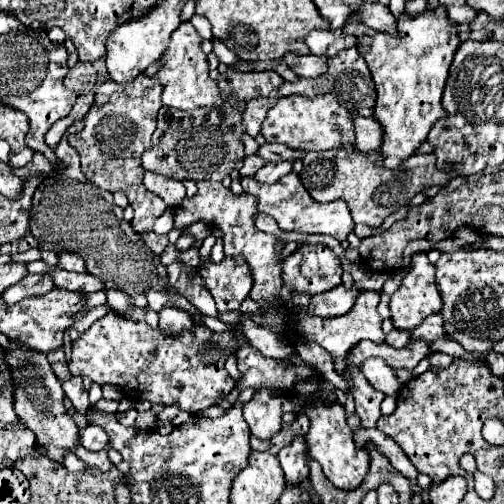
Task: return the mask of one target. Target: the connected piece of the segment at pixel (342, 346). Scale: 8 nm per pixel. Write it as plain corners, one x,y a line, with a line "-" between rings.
363,291
363,293
359,293
359,297
355,301
355,309
351,309
351,313
345,313
341,317
331,317
331,319
321,319
321,317
313,317
313,315
305,313
305,315
301,315
301,321
297,317
297,319
289,321
289,325
307,341
317,341
325,351
329,351
333,357
333,363
335,363
335,371
339,375
343,375
343,369
347,367
345,355
349,353
349,349
355,343
359,343
361,339
371,339
375,343
385,341
385,333
381,329
381,317
377,313
377,303
379,303
377,291

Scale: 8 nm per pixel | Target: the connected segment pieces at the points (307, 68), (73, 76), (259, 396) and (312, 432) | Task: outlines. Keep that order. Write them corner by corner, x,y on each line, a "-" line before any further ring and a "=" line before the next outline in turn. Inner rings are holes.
285,53
283,61
299,75
299,77
319,77
327,73
327,57
317,57
313,53
309,55
295,55
=
79,61
75,67
69,69
67,77
65,77
65,85
67,89
71,89
73,93
77,95
83,95
87,91
93,89
95,85
95,69
91,63
85,63
85,61
=
259,389
253,399
243,405
243,417
255,437
269,439
281,429
283,401
285,393
281,389
=
315,401
311,403
307,409
305,409
309,421
311,421
311,427
309,427
309,433
305,437
307,441
307,453
311,449
311,457
317,459
323,467
323,473
325,477
337,485
339,489
355,489
365,473
369,471
369,453
365,449
359,449
353,441
353,431
347,427
345,423
345,411
343,411
343,405
341,403
331,403
331,405
323,405
323,401

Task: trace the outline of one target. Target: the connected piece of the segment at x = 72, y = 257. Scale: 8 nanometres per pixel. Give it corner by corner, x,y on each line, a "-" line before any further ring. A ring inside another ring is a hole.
59,253
59,267
65,271
75,271
75,273
85,273
85,263
79,255
75,253

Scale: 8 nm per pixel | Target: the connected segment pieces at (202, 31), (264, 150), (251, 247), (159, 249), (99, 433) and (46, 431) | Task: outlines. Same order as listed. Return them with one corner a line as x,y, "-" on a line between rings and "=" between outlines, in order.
193,15
193,17
189,19
189,23
195,27
195,31
197,31
203,39
211,39
211,37
213,37
213,35
211,35
211,25
209,25
209,21
207,21
205,17
=
263,143
259,147
257,155
261,155
261,159
265,159
265,161
285,161
285,159
303,159
305,153
289,149
281,143
=
197,181
197,195
185,197
181,205
171,207
175,215
175,227
185,229
191,223
205,223
223,233
223,247
225,247
225,257
243,257
251,269
253,277
253,287
249,297
259,305
267,307
275,303
283,283
281,283
281,249
283,241
279,241
275,235
263,233
255,227
255,215
257,215
257,205
253,195
249,193
239,193
235,195
231,189
227,189
223,183
213,183
213,181
=
153,231
149,233
143,233
141,239
147,243
147,247
153,251
153,253
163,253
163,249
167,247
167,235
155,235
=
89,425
81,433
81,443
83,443
83,447
87,451
101,451
101,449
105,449
109,445
109,437
101,427
=
9,341
9,349
5,351
5,361
7,361
7,367
11,369
11,379
15,381
13,405
15,405
17,417
27,429
35,433
37,443
47,447
47,457
63,463
63,451
75,449
79,441
79,431
75,421
67,415
63,407
65,395
61,389
61,381
51,371
47,355
31,353
31,349
23,349
23,345
15,345
15,341

